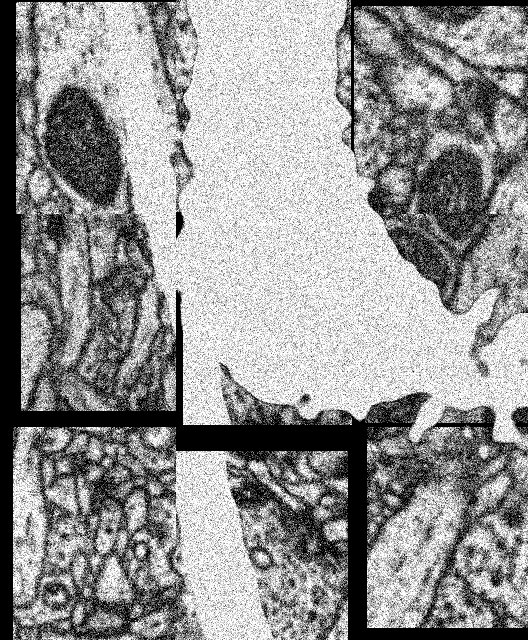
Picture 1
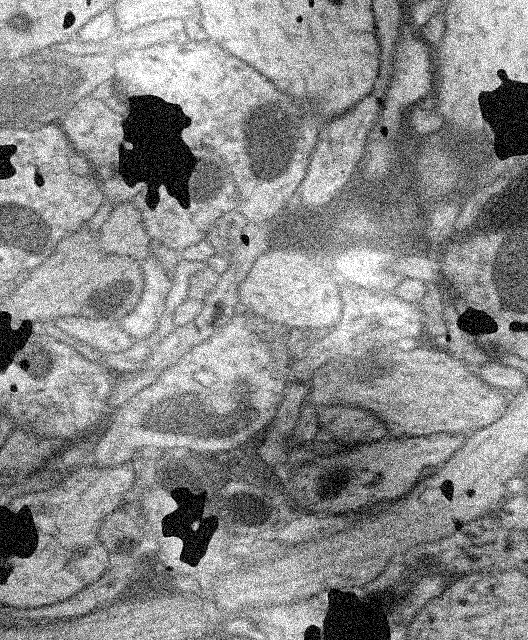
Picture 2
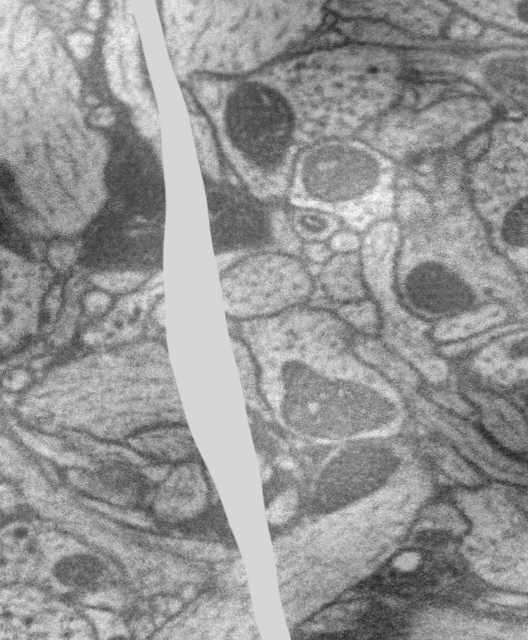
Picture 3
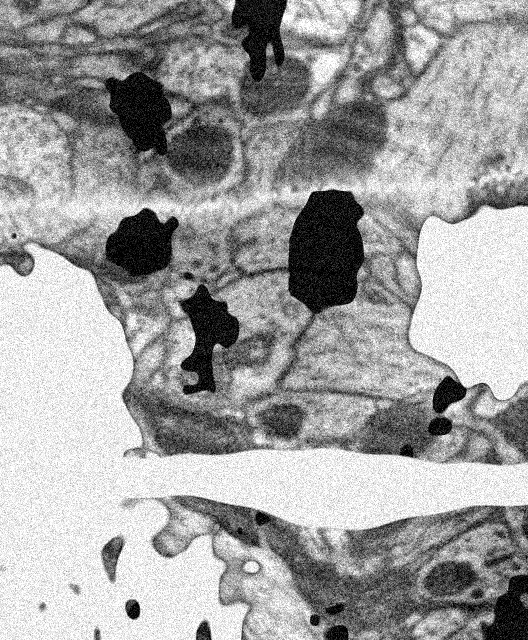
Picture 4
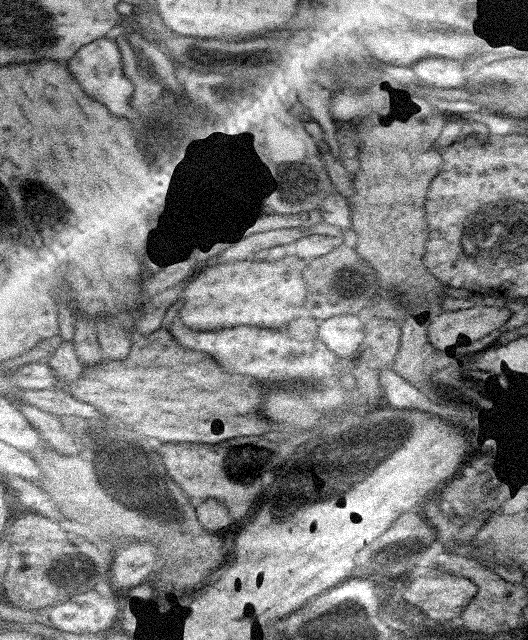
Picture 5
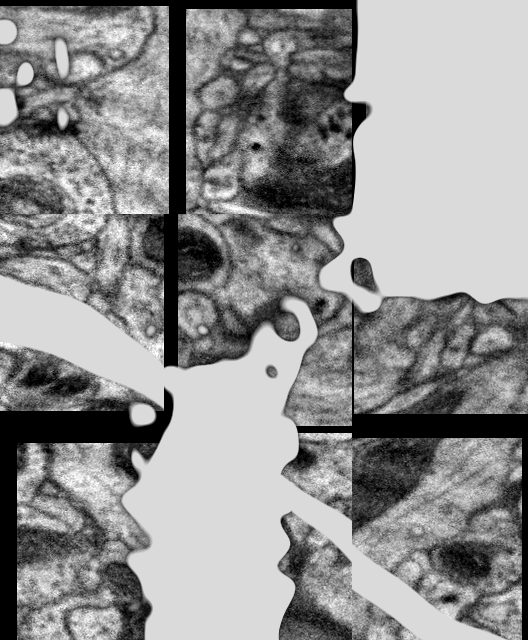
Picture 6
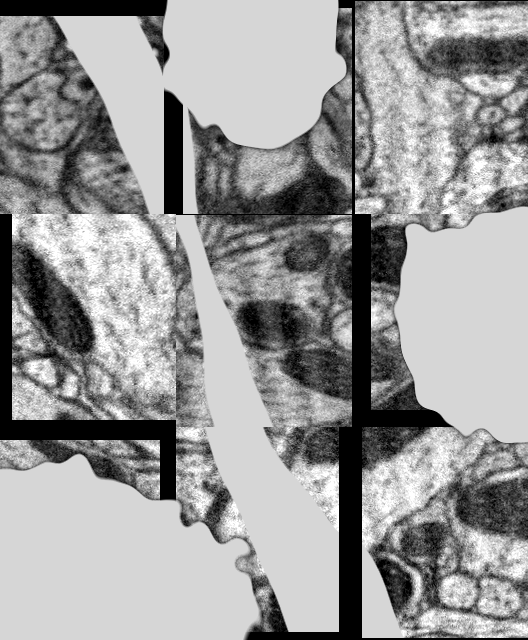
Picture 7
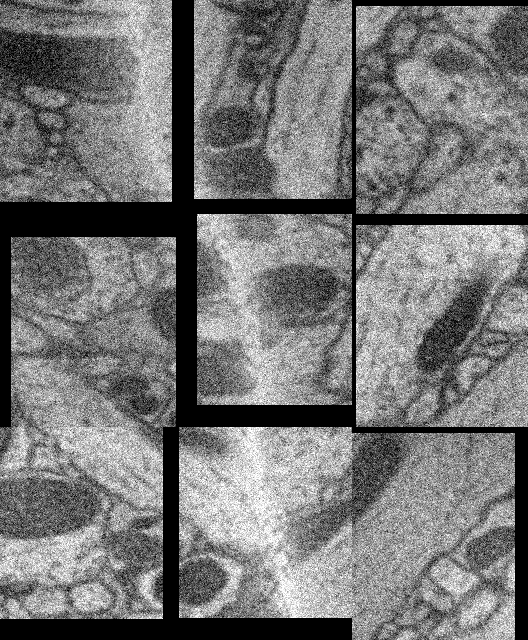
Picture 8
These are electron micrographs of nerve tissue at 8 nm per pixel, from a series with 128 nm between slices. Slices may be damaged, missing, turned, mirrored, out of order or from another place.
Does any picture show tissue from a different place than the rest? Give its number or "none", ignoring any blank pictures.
1

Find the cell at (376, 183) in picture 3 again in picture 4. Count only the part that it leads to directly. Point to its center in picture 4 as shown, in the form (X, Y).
(201, 155)

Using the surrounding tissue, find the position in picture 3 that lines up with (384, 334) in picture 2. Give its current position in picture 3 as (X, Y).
(114, 342)

